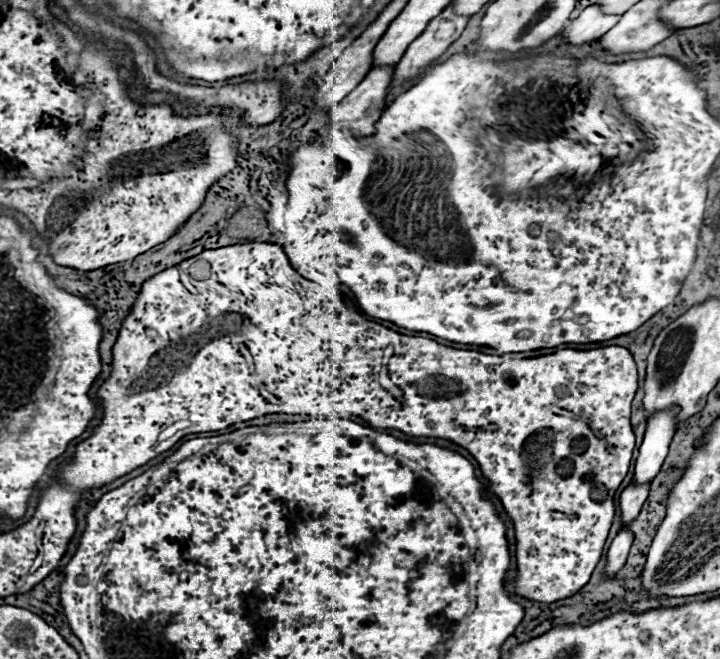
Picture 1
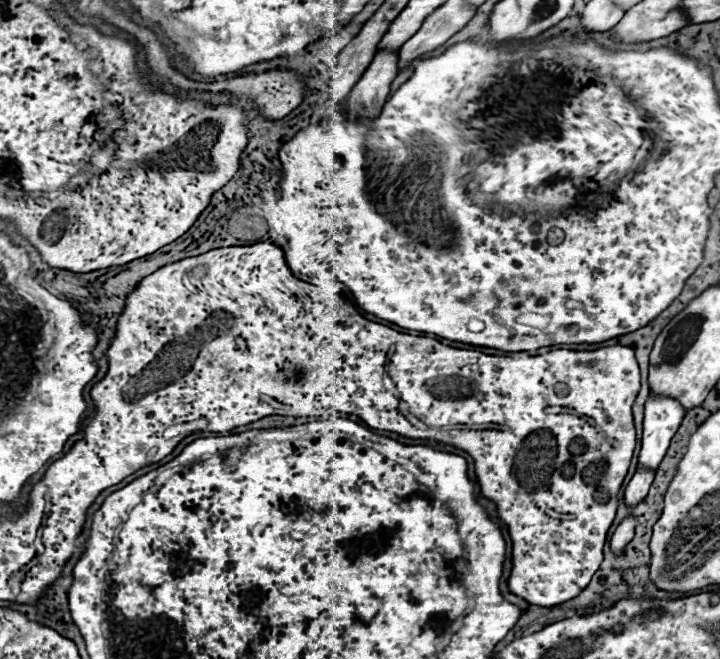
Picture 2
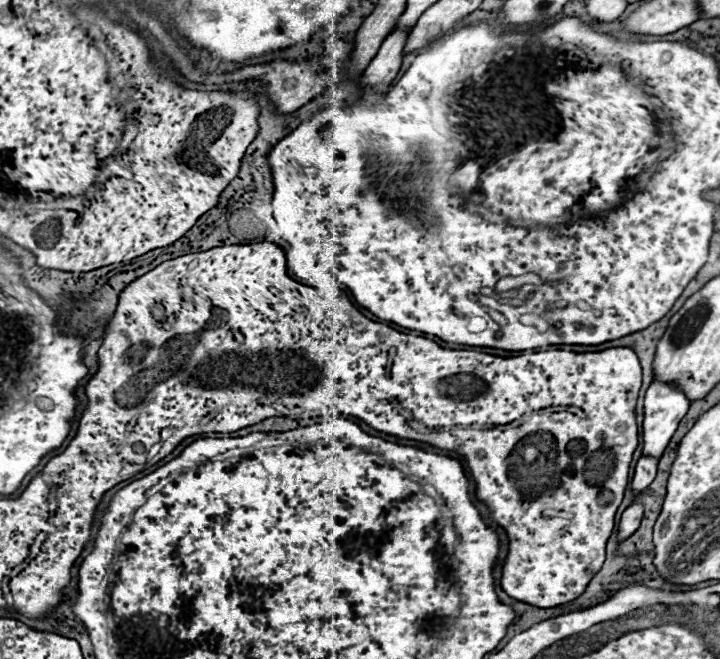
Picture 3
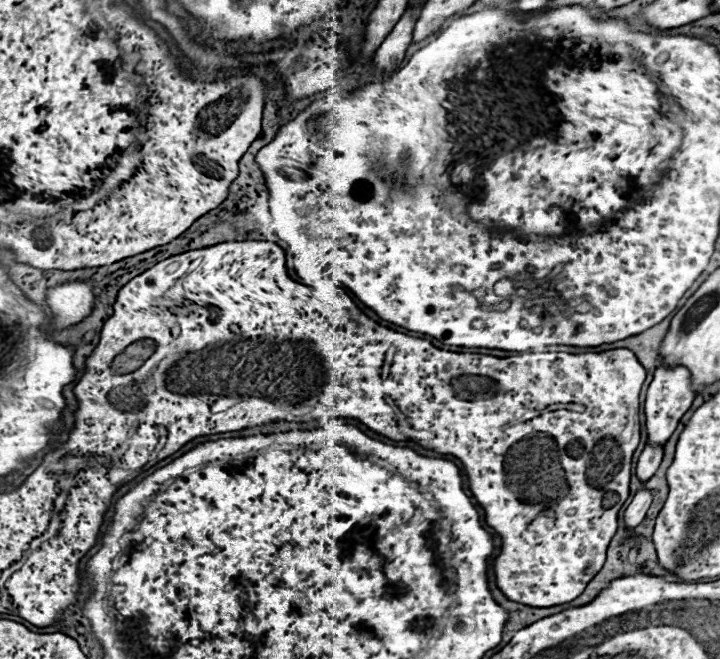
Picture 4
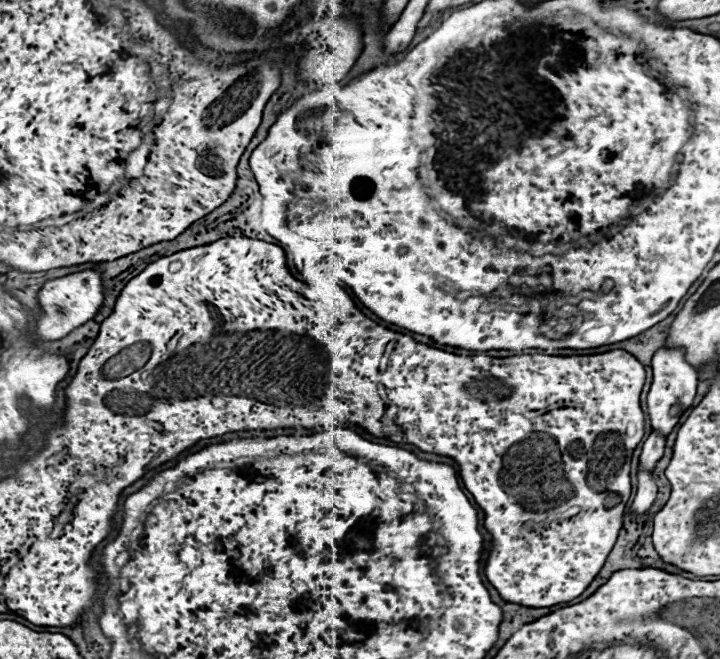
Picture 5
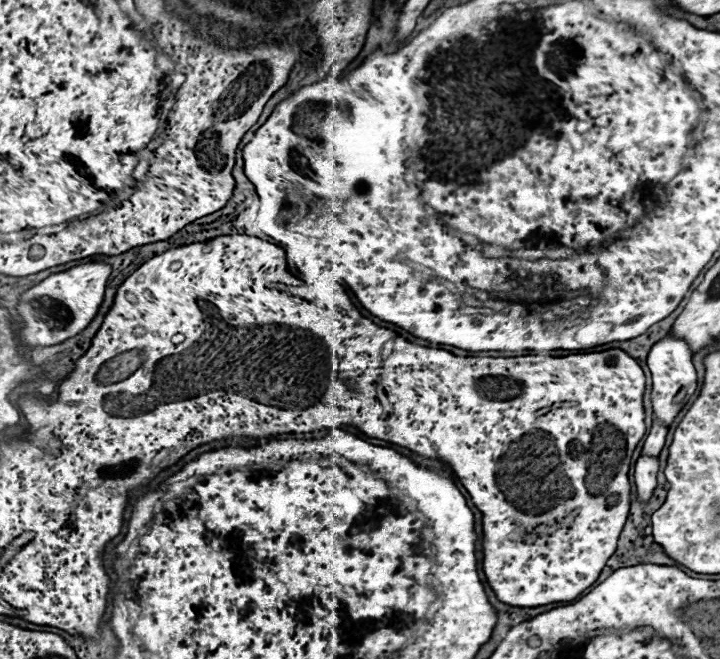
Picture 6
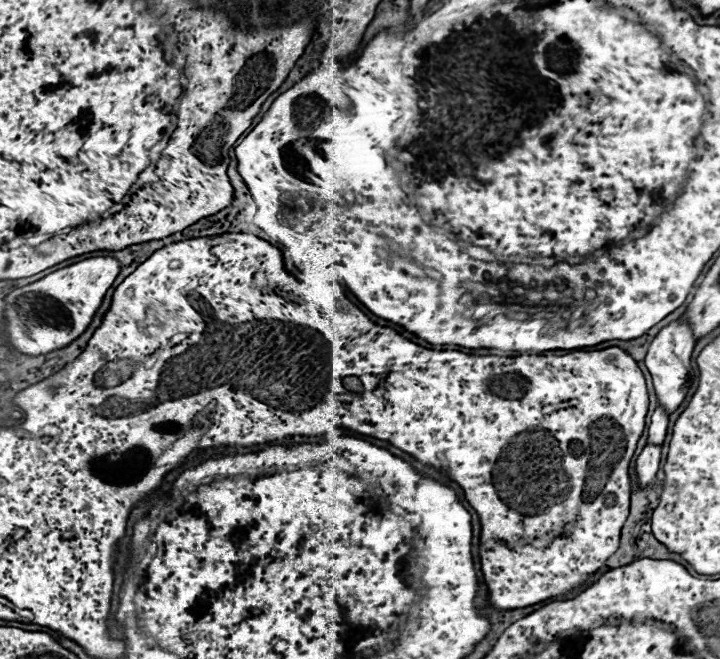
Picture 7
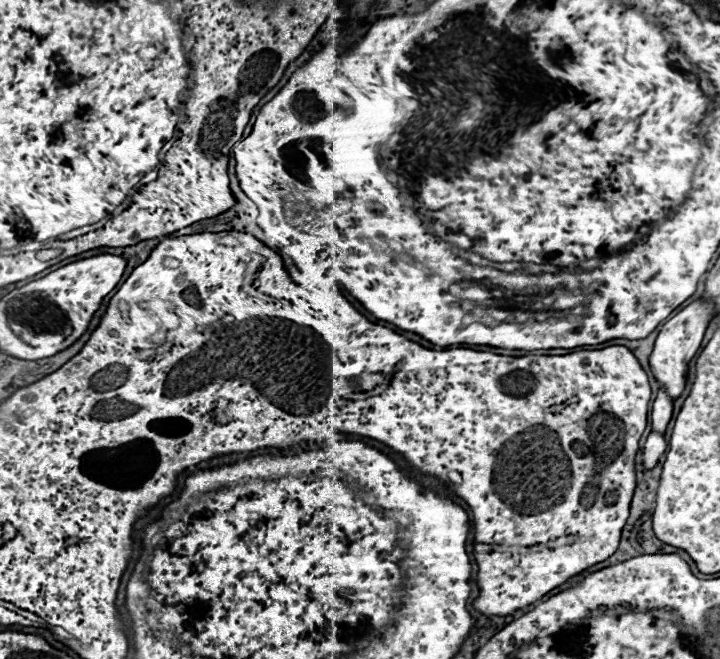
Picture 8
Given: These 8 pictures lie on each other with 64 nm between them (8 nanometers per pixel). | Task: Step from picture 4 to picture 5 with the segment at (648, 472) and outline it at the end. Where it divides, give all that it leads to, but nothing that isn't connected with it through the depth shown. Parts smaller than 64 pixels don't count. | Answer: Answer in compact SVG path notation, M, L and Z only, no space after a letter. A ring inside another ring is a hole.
M652 432L646 442L644 442L644 448L642 448L642 456L640 456L640 464L644 468L654 468L656 462L662 458L662 452L664 452L664 442L666 442L666 436L660 436L658 432Z

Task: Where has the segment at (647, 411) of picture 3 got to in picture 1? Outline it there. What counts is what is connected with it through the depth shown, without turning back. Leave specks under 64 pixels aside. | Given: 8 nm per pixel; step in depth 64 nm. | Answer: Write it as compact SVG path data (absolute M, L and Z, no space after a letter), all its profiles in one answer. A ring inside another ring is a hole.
M672 406L668 410L656 410L646 422L644 442L640 446L640 456L634 466L636 482L650 482L662 468L664 456L668 456L668 444L676 432L676 416L678 408Z

